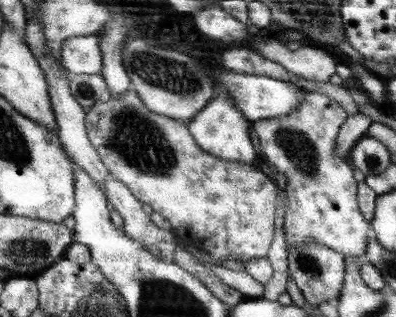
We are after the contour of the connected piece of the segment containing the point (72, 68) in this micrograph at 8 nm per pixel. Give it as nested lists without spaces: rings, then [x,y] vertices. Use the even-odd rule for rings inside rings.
[[[71,36],[63,40],[61,52],[62,68],[72,76],[76,74],[97,74],[102,69],[102,50],[99,49],[101,37]]]

